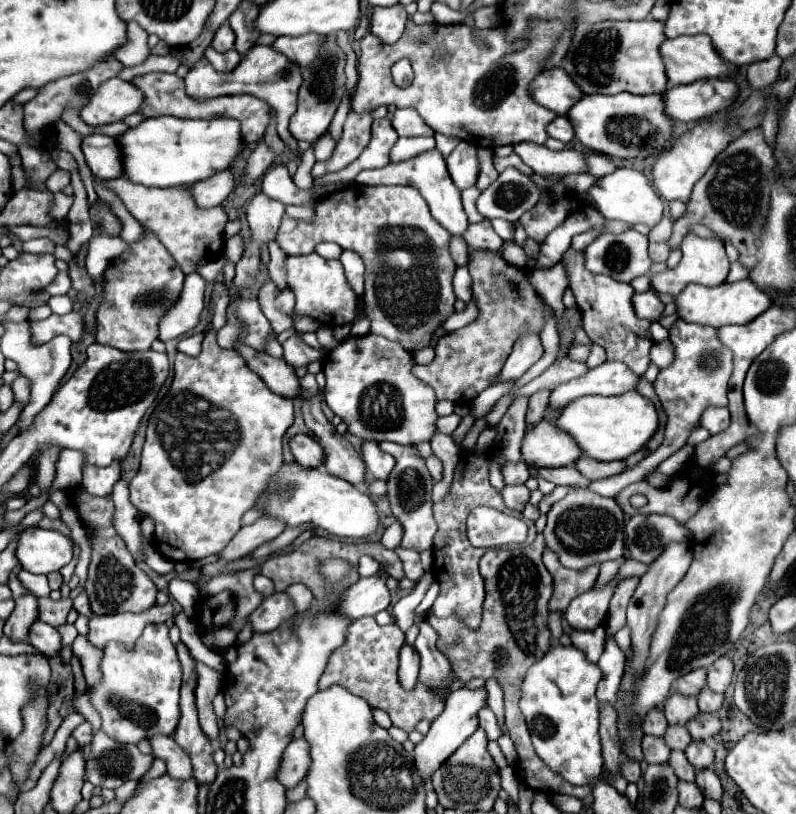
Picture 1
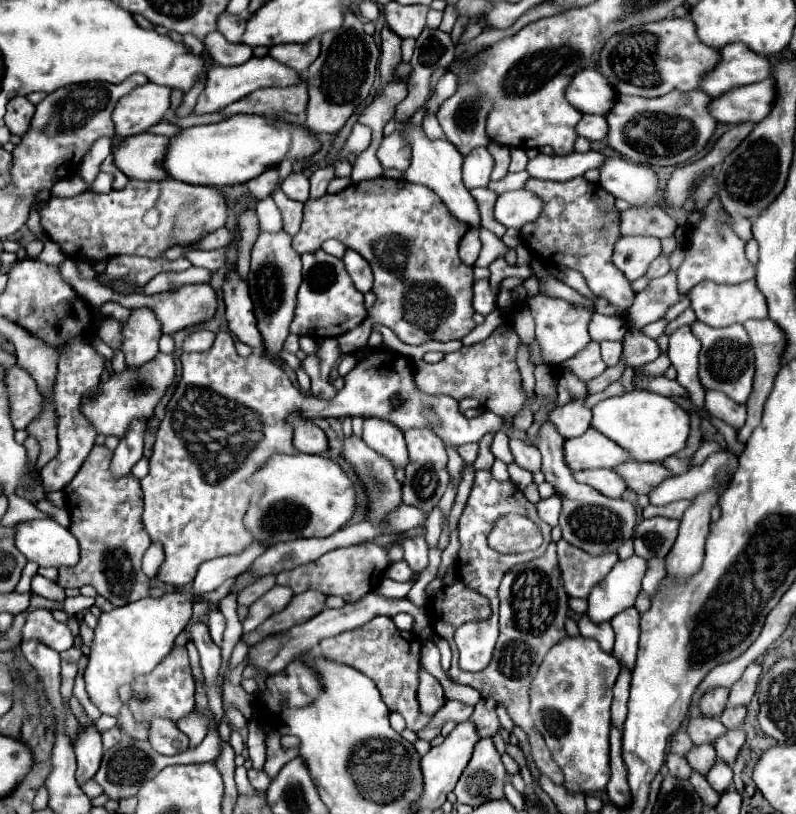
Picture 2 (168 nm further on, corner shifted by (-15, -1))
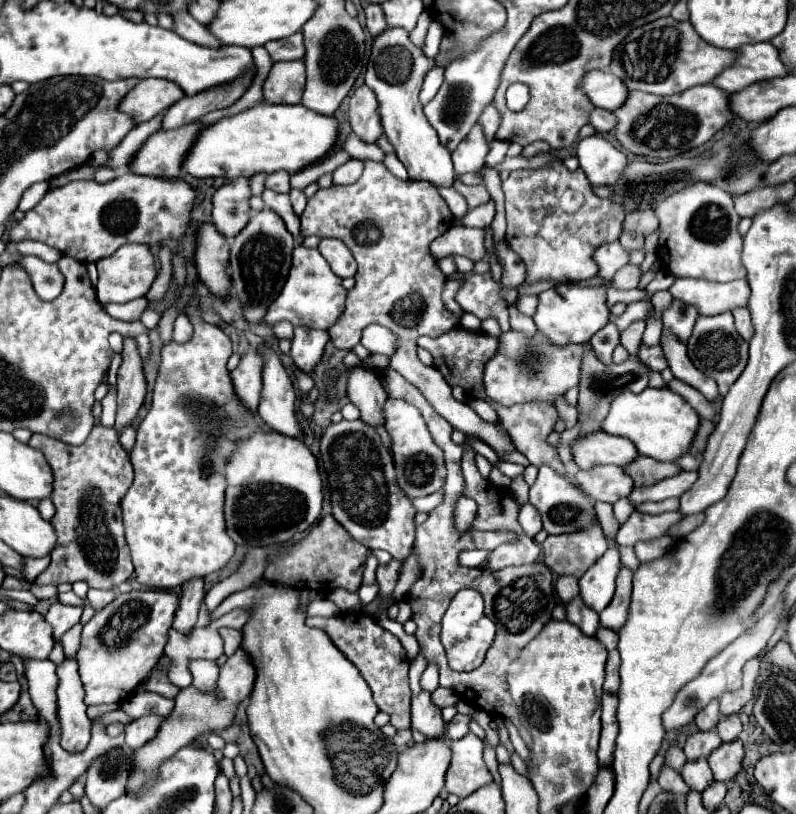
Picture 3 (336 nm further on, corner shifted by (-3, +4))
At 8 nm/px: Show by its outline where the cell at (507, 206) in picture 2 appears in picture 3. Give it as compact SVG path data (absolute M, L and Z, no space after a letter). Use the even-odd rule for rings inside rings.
M489 201L481 207L475 207L475 209L469 209L467 215L463 219L455 219L455 225L465 225L465 227L481 227L485 229L487 225L491 225L495 217L495 203Z

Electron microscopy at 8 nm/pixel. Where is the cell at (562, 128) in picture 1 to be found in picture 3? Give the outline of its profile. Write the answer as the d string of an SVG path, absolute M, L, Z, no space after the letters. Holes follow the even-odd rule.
M595 109L591 113L591 121L589 121L599 133L607 133L615 127L615 115L611 115L611 111L607 109Z

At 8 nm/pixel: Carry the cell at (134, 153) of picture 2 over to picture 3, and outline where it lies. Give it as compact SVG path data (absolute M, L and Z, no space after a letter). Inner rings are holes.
M203 123L183 125L173 131L157 131L137 153L131 163L131 171L137 175L155 175L155 177L179 177L183 169L183 155L195 143Z

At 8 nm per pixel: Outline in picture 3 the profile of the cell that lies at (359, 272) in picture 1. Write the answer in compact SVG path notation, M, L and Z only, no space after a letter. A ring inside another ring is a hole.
M325 237L319 243L319 251L327 259L327 263L331 265L331 269L333 269L335 275L339 275L341 279L355 275L357 263L355 263L351 251L343 245L343 241L339 241L339 239L327 239Z

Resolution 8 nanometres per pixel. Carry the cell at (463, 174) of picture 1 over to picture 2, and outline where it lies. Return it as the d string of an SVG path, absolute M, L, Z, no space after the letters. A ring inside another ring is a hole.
M475 148L463 162L463 182L467 188L481 188L489 184L493 158L487 148Z

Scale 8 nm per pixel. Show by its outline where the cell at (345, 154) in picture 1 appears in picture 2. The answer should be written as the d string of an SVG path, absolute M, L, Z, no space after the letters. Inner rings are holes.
M319 168L311 174L311 198L321 198L327 192L331 180L335 180L335 168Z

